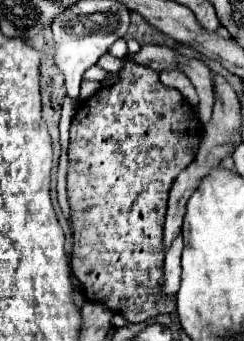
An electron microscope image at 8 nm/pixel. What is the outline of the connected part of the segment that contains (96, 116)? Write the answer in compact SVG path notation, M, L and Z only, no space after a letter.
M132 60L126 62L126 66L120 72L120 82L108 88L102 88L96 96L88 98L86 102L82 102L82 108L78 108L72 126L70 126L70 150L68 150L68 202L70 202L70 210L72 210L72 218L74 218L74 256L72 256L72 274L78 278L84 298L96 300L100 304L104 304L106 308L122 314L128 322L132 324L140 324L146 322L158 314L172 314L176 312L176 296L164 296L162 294L162 284L164 284L164 242L162 242L162 232L164 232L164 216L166 216L166 202L168 202L168 192L172 182L176 180L176 176L196 158L198 146L200 146L200 138L202 138L202 124L196 122L194 124L194 112L188 104L188 100L176 92L174 88L166 88L162 86L162 82L158 80L158 72L154 72L152 68L134 64Z

